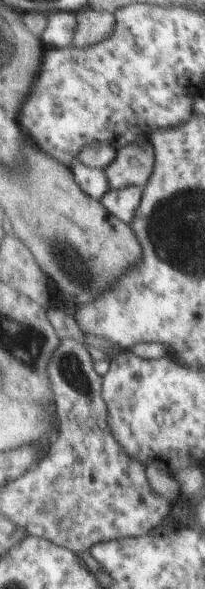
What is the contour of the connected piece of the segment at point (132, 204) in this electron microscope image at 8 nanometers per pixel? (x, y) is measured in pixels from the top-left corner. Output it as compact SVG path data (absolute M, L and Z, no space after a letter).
M132 185L107 192L100 200L110 213L131 225L131 221L136 219L137 209L141 207L143 197L142 187Z

